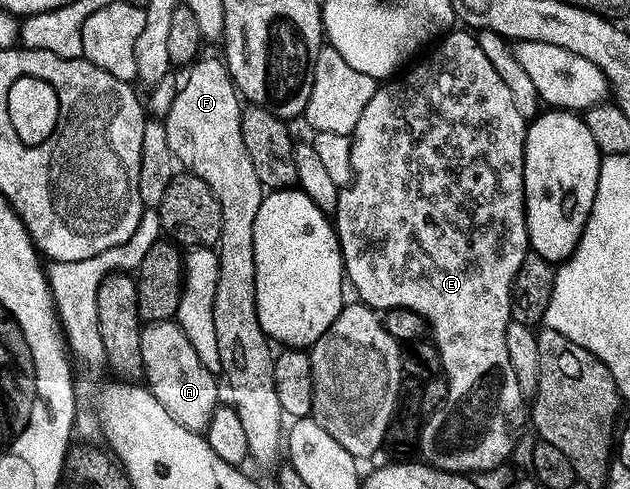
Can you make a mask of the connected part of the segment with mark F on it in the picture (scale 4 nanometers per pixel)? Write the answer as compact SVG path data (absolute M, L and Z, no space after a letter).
M210 57L207 61L198 59L189 66L190 74L186 82L178 89L178 94L170 101L170 110L164 114L168 147L172 147L174 160L183 170L195 173L210 190L222 208L222 234L216 249L220 279L216 279L216 344L220 347L221 376L226 377L230 384L232 406L240 415L240 423L244 423L244 431L248 431L248 451L250 461L258 465L273 466L284 453L284 414L282 404L276 395L274 382L275 350L266 332L260 327L260 319L256 315L256 259L252 243L252 227L256 223L256 211L264 196L264 186L256 179L256 170L252 167L252 159L248 159L248 151L244 151L244 135L242 134L242 110L238 105L240 94L230 78L230 70L221 60Z

